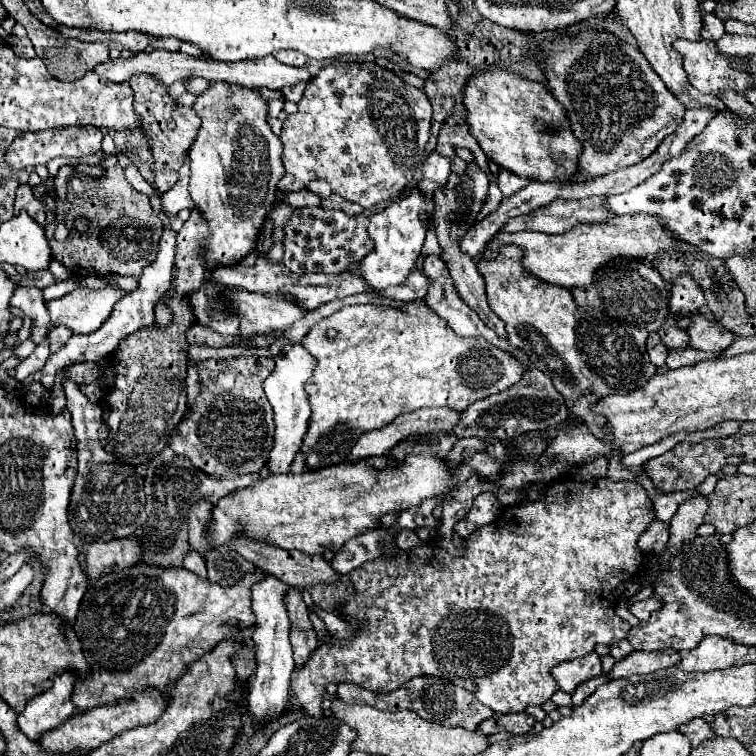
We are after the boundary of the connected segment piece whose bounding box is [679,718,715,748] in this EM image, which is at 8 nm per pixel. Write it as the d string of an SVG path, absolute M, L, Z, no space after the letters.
M693 718L691 722L687 722L687 726L679 726L679 732L689 738L693 748L697 748L703 740L715 736L713 730L709 728L709 724L703 718Z

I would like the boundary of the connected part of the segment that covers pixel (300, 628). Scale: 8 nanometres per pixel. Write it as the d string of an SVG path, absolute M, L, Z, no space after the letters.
M297 588L287 592L285 598L289 618L291 618L291 644L293 644L293 656L295 666L303 668L305 660L311 656L313 650L317 650L317 634L309 620L309 610L301 598L301 592Z

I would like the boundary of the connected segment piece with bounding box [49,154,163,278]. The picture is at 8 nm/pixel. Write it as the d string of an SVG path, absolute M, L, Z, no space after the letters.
M107 154L99 166L107 170L107 178L83 178L79 172L75 172L77 176L69 179L69 188L75 194L87 194L89 198L79 200L85 202L85 206L71 206L62 215L57 211L54 224L62 220L71 222L77 218L89 218L89 230L87 234L71 232L69 238L61 244L57 240L49 240L53 258L61 262L73 278L105 278L113 274L139 278L139 274L143 274L143 270L147 268L147 262L155 258L155 250L159 250L163 224L155 216L149 198L137 192L123 176L123 168L113 154Z

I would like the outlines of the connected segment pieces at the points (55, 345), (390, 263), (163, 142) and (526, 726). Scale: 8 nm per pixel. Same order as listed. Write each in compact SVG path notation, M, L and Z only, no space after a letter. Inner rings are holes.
M65 326L55 328L55 330L49 334L49 340L51 340L51 352L59 350L59 348L69 340L69 336L71 336L71 330L67 330Z
M415 188L407 198L397 200L383 212L373 214L369 218L367 232L371 234L373 250L371 250L371 254L367 254L367 258L363 258L363 262L359 262L361 278L367 282L369 288L385 290L389 286L403 284L409 278L409 274L415 268L415 260L421 254L421 246L423 246L423 240L427 234L427 228L419 220L419 212L431 210L431 208L433 208L433 204L427 202L425 196Z
M133 76L129 86L135 92L135 110L141 114L145 122L147 136L151 138L151 154L153 154L153 174L159 192L167 192L177 182L177 170L185 160L185 152L193 144L197 130L201 126L201 118L195 114L193 108L179 106L173 102L163 84L149 76Z
M527 712L519 714L499 714L479 724L481 734L495 734L495 732L509 732L509 734L527 734L531 732L535 718Z

